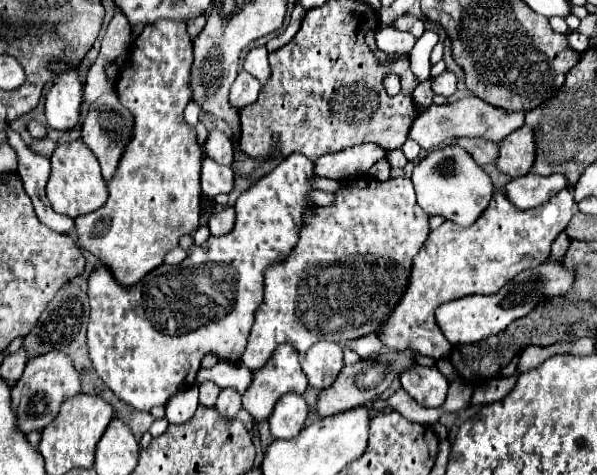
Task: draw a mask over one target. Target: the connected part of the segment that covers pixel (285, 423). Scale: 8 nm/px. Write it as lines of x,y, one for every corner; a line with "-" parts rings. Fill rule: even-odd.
297,393
283,395
269,417
269,427
275,439
293,439
305,427
309,415
307,401

